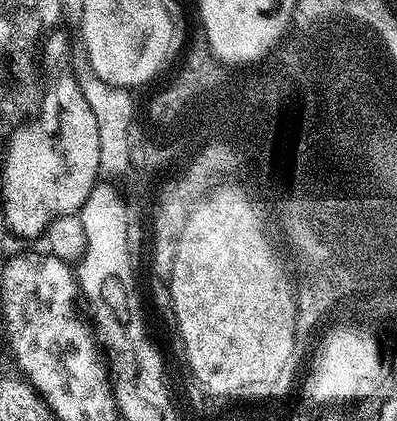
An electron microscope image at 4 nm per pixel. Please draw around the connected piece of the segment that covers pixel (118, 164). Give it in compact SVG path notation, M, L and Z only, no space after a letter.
M75 34L71 39L70 64L73 66L73 72L77 77L78 87L85 95L93 116L97 116L99 156L98 166L100 173L107 176L119 176L131 167L128 157L130 151L130 131L133 127L133 116L135 114L135 104L130 96L132 94L126 87L106 84L101 80L90 63L89 52L86 51L85 40L81 34Z

